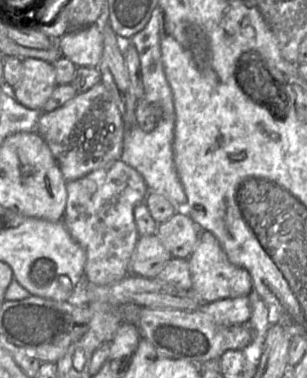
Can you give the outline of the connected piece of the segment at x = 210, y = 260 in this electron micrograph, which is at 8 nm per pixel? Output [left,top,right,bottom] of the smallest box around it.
[188,232,253,303]

